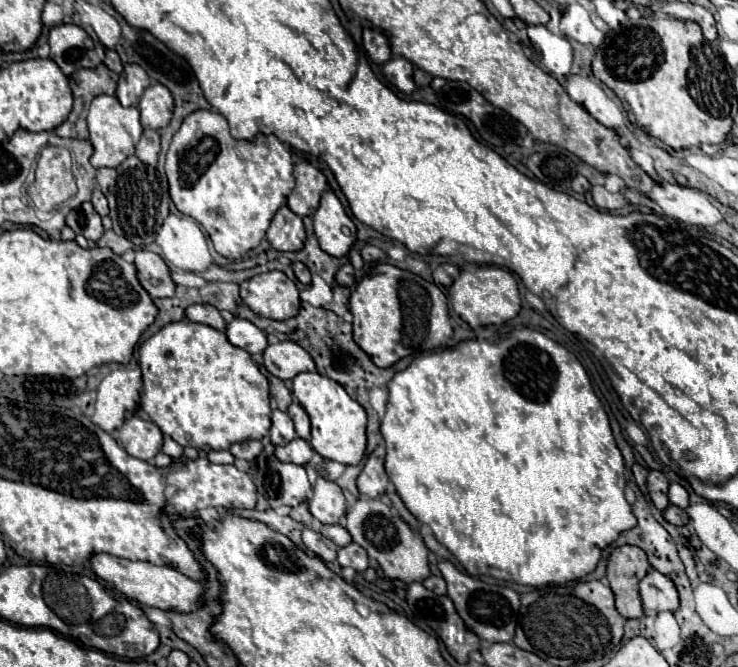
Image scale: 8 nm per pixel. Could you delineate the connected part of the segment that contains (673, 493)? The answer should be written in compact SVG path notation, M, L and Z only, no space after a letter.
M671 483L668 491L669 501L681 509L687 509L689 505L689 493L681 483Z

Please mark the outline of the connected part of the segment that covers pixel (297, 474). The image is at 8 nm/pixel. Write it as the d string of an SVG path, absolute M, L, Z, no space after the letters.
M269 459L263 475L257 481L257 491L267 499L269 507L289 505L295 507L305 501L311 491L305 467L295 463L283 463L279 459Z

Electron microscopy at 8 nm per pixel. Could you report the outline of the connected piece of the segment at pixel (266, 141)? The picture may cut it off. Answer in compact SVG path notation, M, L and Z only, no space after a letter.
M195 111L183 119L167 151L165 173L175 207L199 221L209 233L215 251L229 259L237 259L259 245L273 215L295 187L291 149L285 143L281 143L275 135L257 135L255 143L237 141L229 133L227 119L215 111Z

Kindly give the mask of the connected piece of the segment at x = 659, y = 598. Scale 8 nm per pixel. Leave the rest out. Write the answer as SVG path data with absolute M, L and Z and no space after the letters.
M649 569L639 585L641 601L647 611L677 611L679 607L679 593L675 583L659 573L657 569Z

